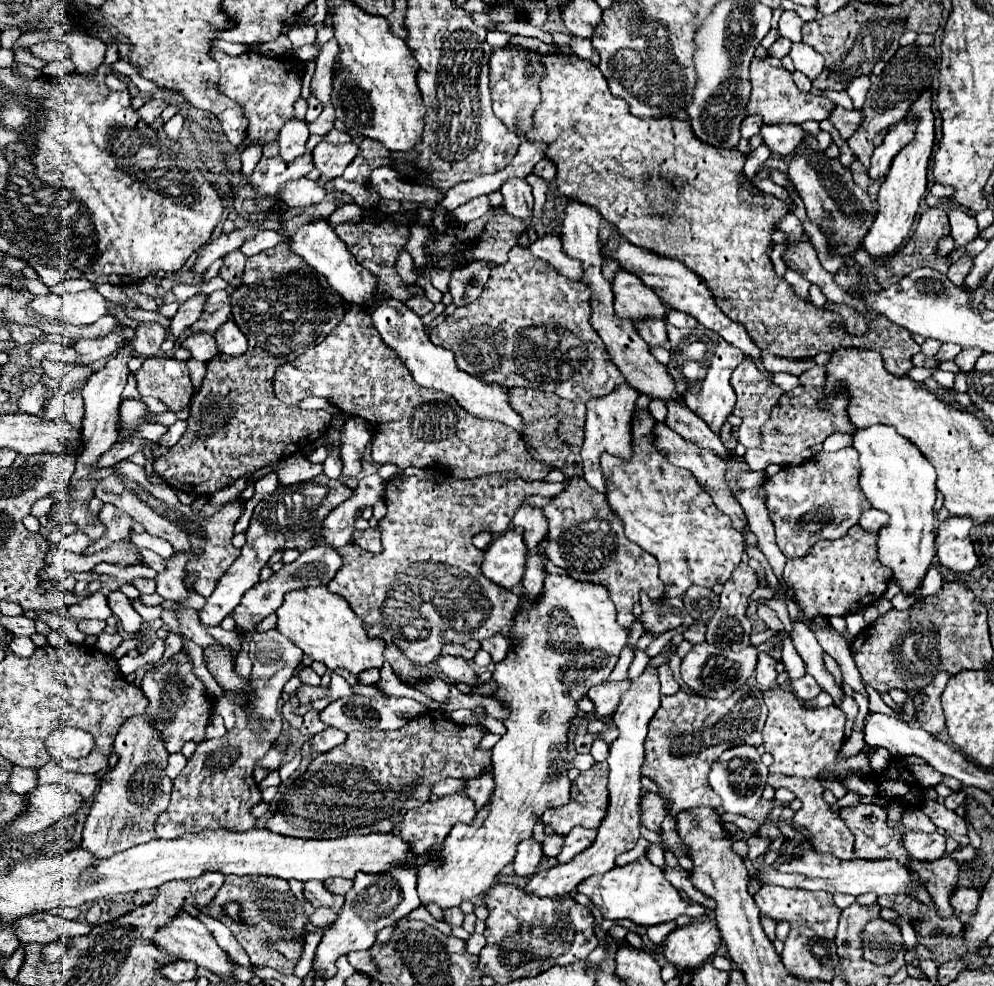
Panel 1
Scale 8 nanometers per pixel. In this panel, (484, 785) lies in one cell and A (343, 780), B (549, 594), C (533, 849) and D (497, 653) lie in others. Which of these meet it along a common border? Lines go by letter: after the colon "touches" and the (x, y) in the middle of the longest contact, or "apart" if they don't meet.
A: touches (479, 774)
B: touches (492, 793)
C: apart
D: apart

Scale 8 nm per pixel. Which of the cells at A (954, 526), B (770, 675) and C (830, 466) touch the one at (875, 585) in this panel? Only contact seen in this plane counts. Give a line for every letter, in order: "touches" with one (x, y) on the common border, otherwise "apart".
A: apart
B: apart
C: touches (820, 541)

